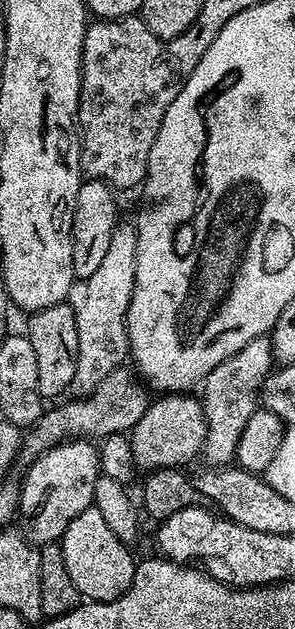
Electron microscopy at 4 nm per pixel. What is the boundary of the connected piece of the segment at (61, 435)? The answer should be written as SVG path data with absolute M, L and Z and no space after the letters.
M121 365L112 369L112 373L100 382L92 394L86 398L71 398L69 402L47 406L34 426L25 432L20 452L23 464L33 463L49 447L55 447L56 444L64 443L68 439L81 437L87 441L101 441L109 435L133 431L140 417L144 417L144 413L150 407L152 395L147 384L129 366Z

